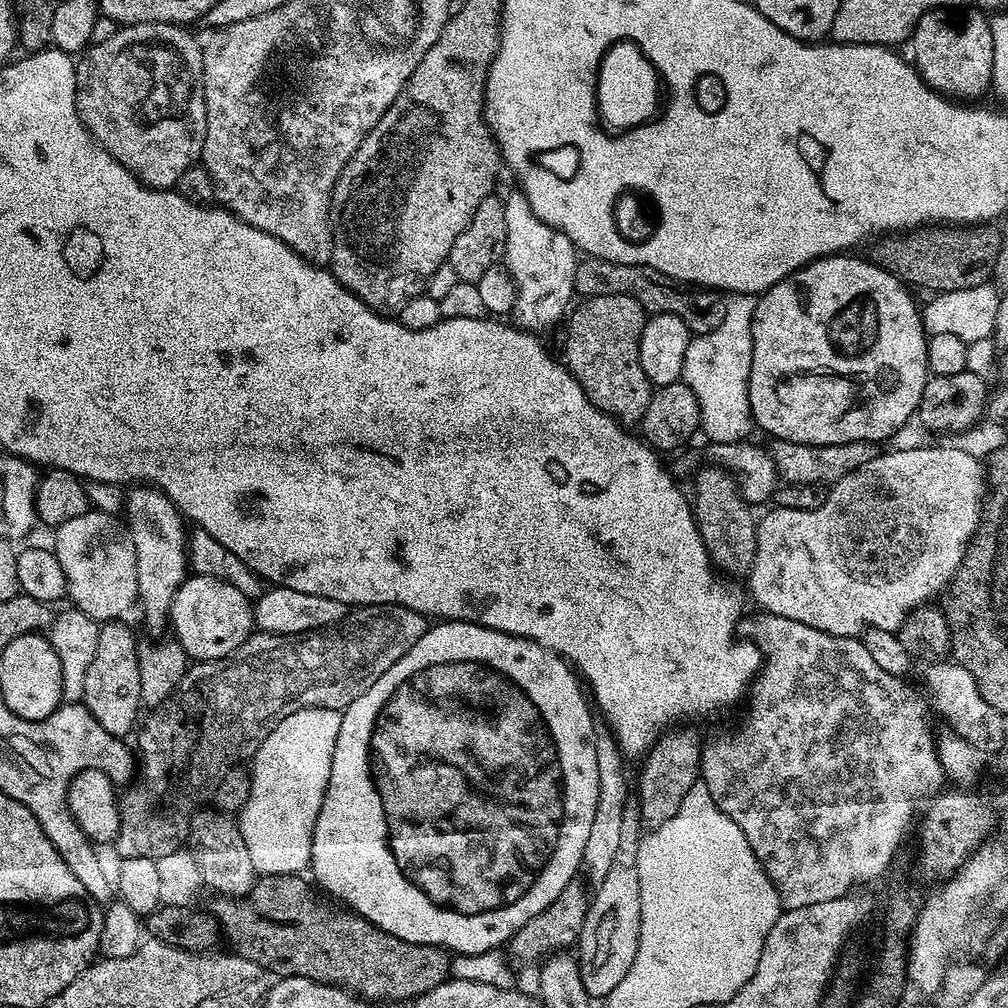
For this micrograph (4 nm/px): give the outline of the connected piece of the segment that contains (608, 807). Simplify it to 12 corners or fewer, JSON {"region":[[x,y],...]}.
{"region":[[607,727],[596,729],[598,810],[583,875],[610,874],[628,808],[626,757]]}

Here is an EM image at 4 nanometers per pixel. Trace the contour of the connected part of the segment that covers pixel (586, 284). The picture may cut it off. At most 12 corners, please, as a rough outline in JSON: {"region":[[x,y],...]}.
{"region":[[588,258],[581,297],[634,298],[674,314],[700,336],[718,329],[728,301],[641,264]]}

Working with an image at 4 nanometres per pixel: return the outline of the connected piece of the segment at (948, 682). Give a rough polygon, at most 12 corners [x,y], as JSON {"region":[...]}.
{"region":[[932,662],[928,696],[947,727],[985,753],[1005,717],[961,664]]}

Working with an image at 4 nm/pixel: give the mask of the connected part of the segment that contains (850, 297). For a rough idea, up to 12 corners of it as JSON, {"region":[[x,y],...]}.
{"region":[[824,256],[759,293],[755,427],[881,442],[930,375],[909,285]]}

